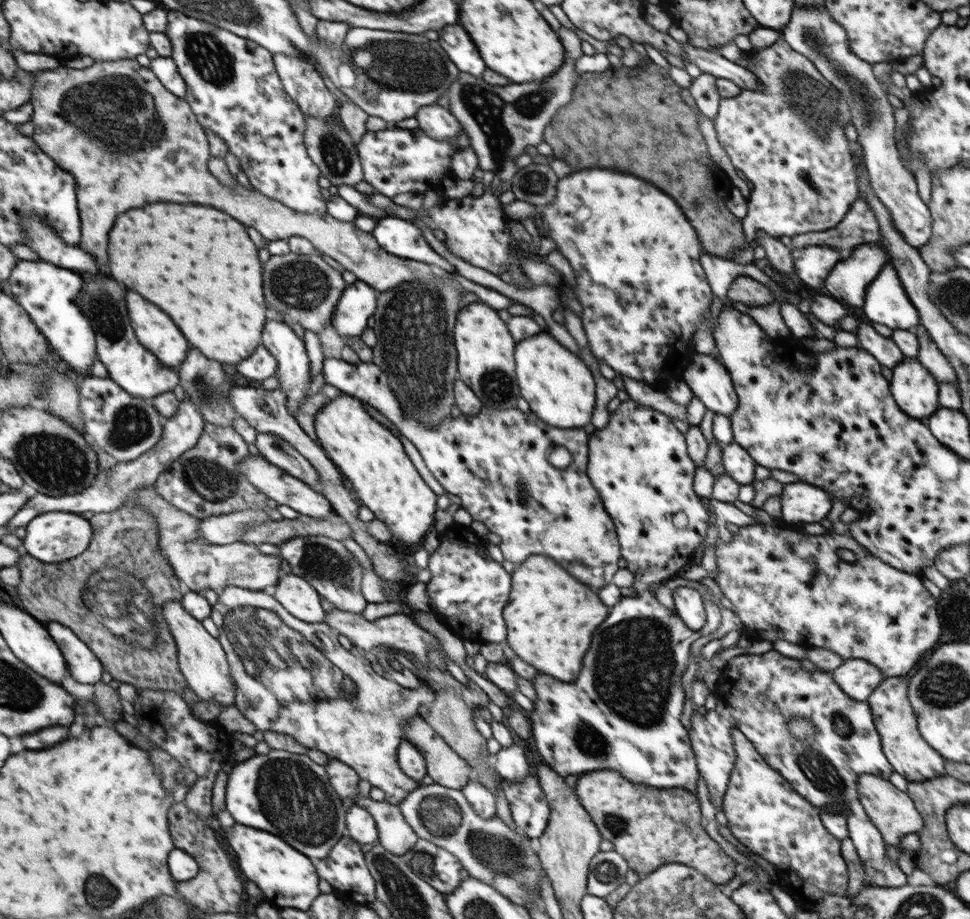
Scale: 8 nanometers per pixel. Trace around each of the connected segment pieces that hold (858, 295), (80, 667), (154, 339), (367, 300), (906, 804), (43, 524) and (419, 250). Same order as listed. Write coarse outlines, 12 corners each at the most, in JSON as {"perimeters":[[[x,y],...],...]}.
{"perimeters":[[[875,242],[855,247],[824,279],[839,302],[863,308],[889,262]],[[62,623],[48,631],[68,671],[82,684],[98,683],[104,668],[94,652]],[[134,290],[128,314],[139,341],[179,368],[188,342],[170,316]],[[348,285],[328,328],[342,338],[359,337],[377,307],[375,288]],[[861,774],[859,800],[900,853],[905,875],[917,872],[916,852],[900,843],[924,830],[907,793],[889,780]],[[68,511],[26,525],[21,548],[48,564],[89,548],[91,522]],[[395,217],[371,233],[390,254],[425,262],[452,265],[430,247],[420,228]]]}

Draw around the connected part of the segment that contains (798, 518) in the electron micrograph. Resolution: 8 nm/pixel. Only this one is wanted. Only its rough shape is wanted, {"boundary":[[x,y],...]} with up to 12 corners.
{"boundary":[[802,481],[783,484],[785,523],[820,523],[833,505]]}

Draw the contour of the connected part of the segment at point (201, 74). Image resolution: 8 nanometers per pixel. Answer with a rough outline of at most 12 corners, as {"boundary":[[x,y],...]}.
{"boundary":[[167,10],[205,129],[250,185],[327,213],[273,54]]}

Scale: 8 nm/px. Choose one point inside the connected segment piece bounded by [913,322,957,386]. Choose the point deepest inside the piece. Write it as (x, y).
(930, 356)

